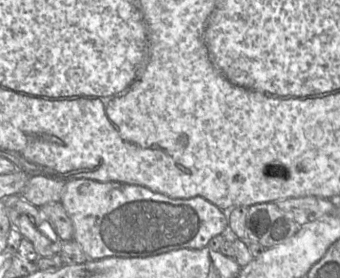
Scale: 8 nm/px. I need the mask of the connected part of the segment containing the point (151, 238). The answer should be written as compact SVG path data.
M90 179L66 181L61 204L74 227L74 241L90 260L107 257L147 258L179 249L202 249L216 235L228 233L228 214L201 196L174 199L144 186Z

